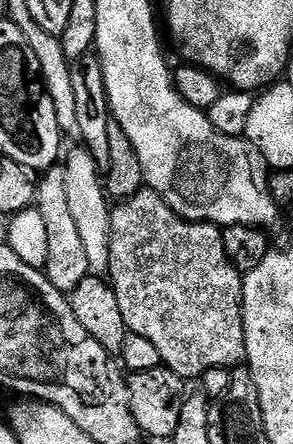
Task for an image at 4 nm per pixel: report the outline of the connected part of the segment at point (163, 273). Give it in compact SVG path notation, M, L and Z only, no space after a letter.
M142 189L135 193L135 197L118 202L112 208L109 220L111 221L111 237L109 238L109 269L107 272L108 282L113 288L115 297L119 297L119 309L123 309L123 321L126 328L132 334L139 337L147 337L155 349L159 349L159 357L162 364L180 375L182 380L196 380L207 369L219 369L227 367L236 368L245 363L245 330L243 329L243 313L241 312L241 285L243 282L242 272L237 271L227 257L223 249L222 228L216 227L214 223L188 223L175 214L154 191Z

